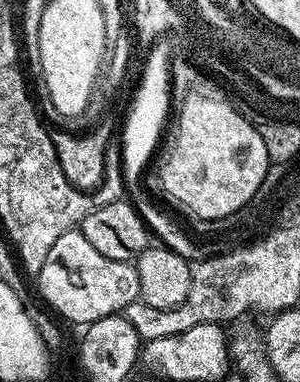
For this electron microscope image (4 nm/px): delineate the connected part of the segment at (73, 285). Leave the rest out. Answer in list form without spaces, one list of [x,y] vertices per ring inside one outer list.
[[[77,228],[63,232],[63,236],[51,244],[51,252],[47,252],[47,260],[43,260],[43,268],[39,268],[35,282],[46,302],[44,305],[58,319],[78,322],[81,328],[95,320],[103,320],[103,316],[121,314],[141,297],[136,265],[103,256],[103,252],[98,252]]]

